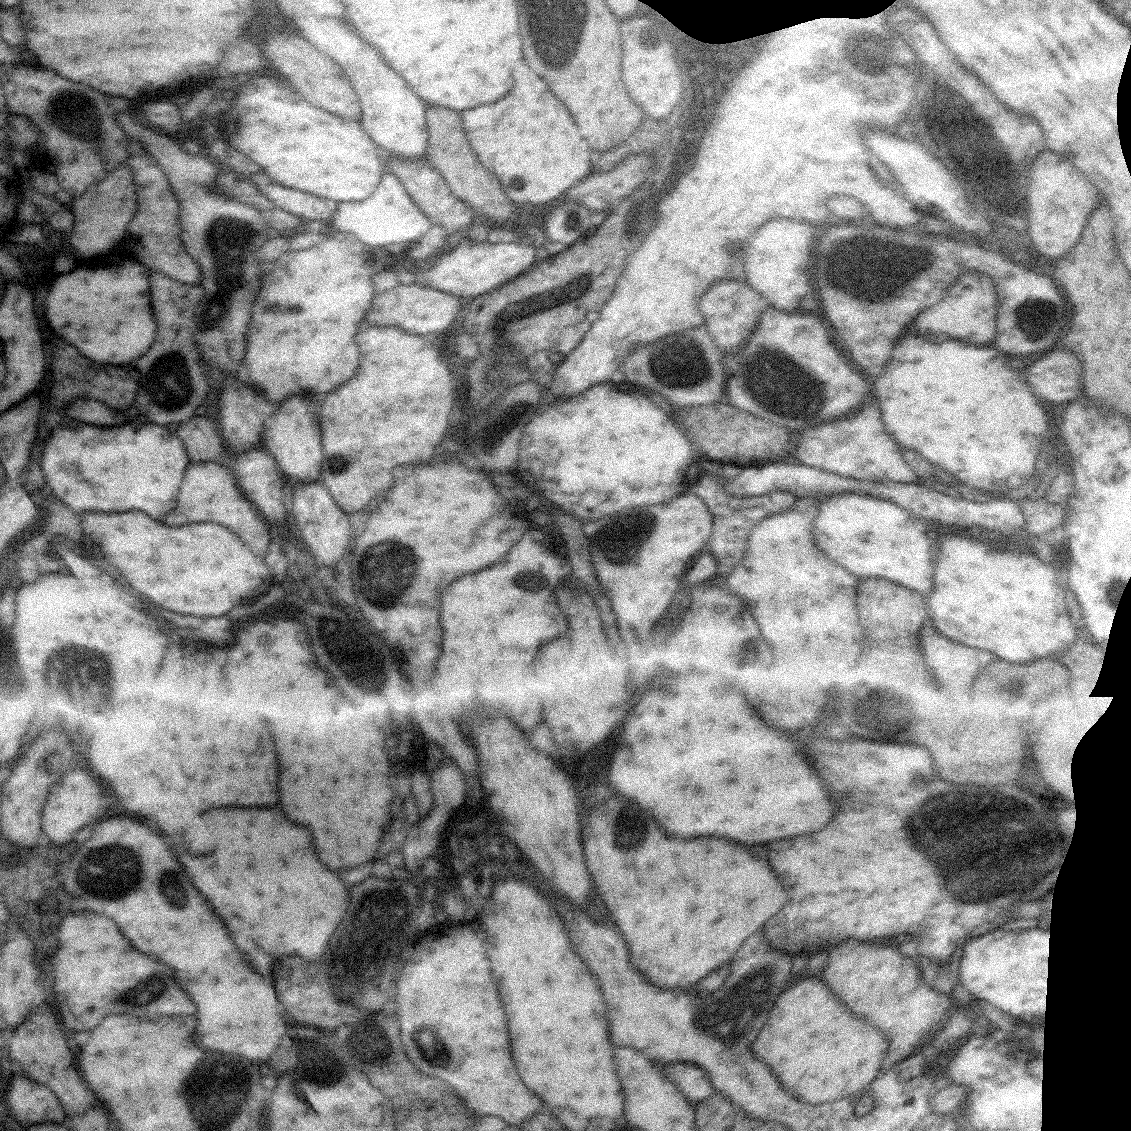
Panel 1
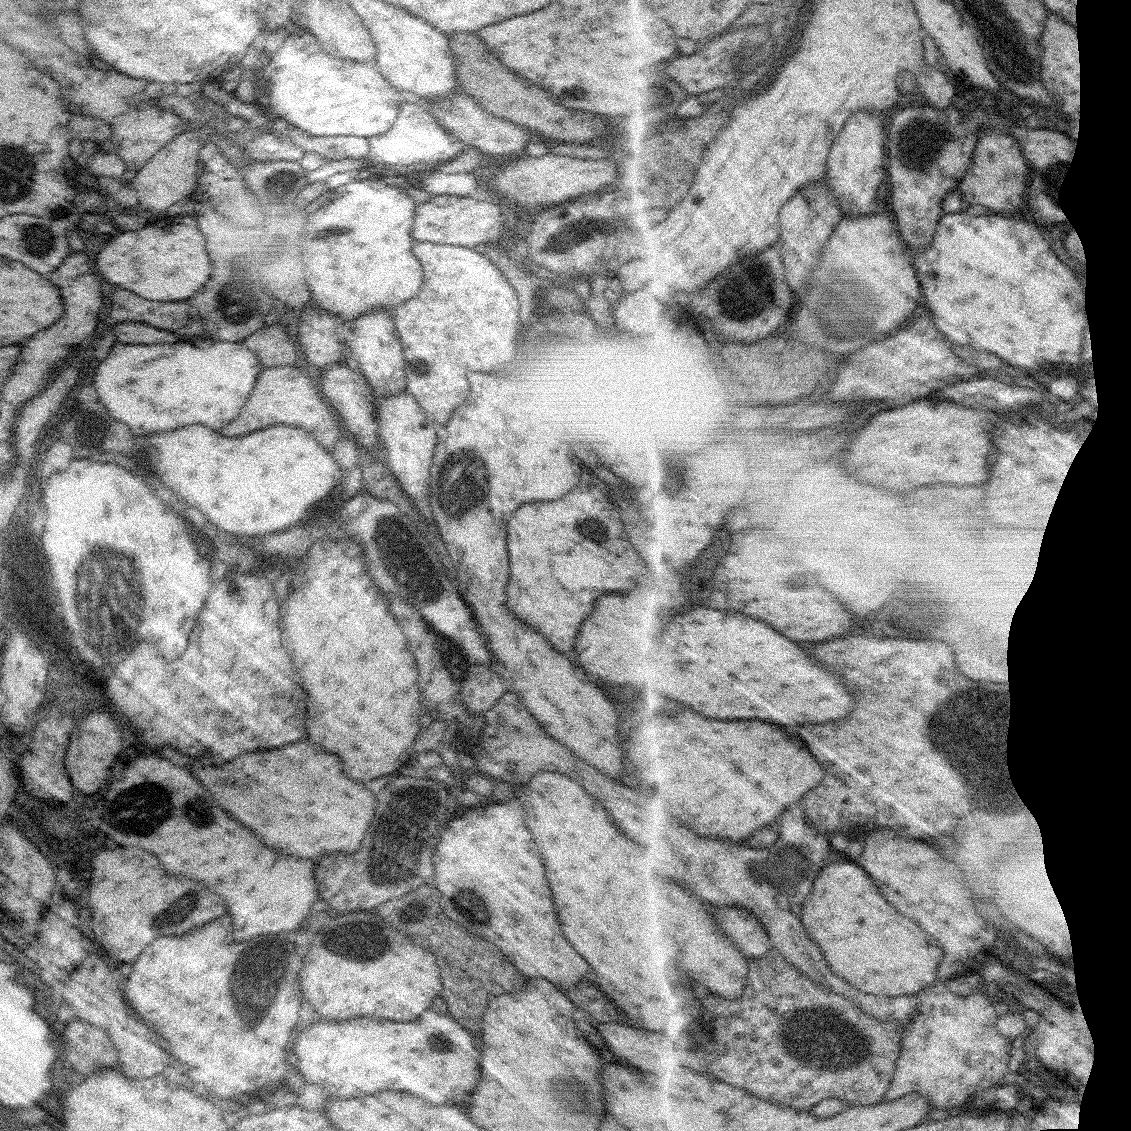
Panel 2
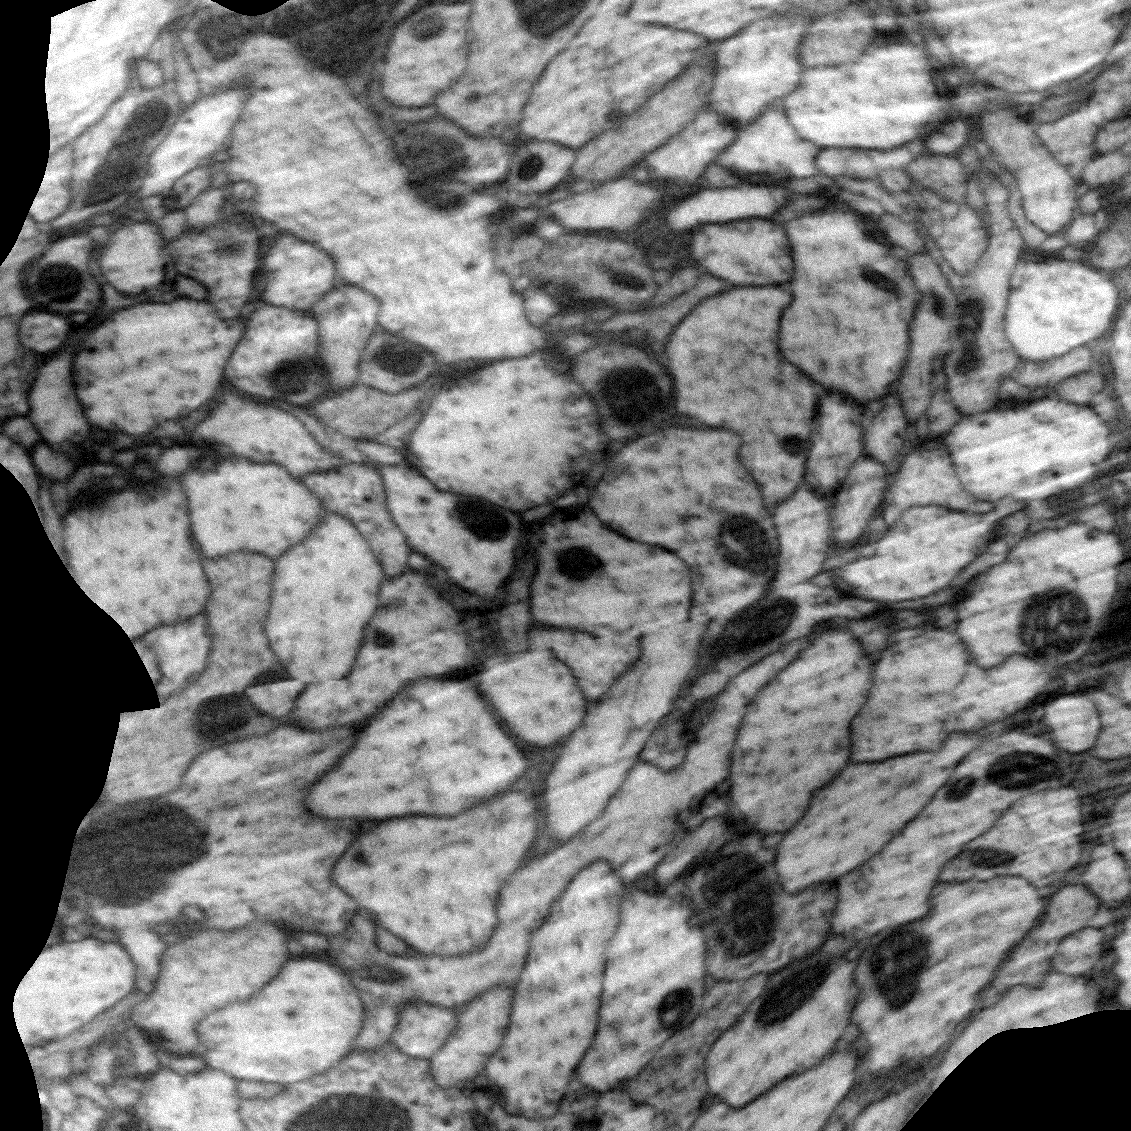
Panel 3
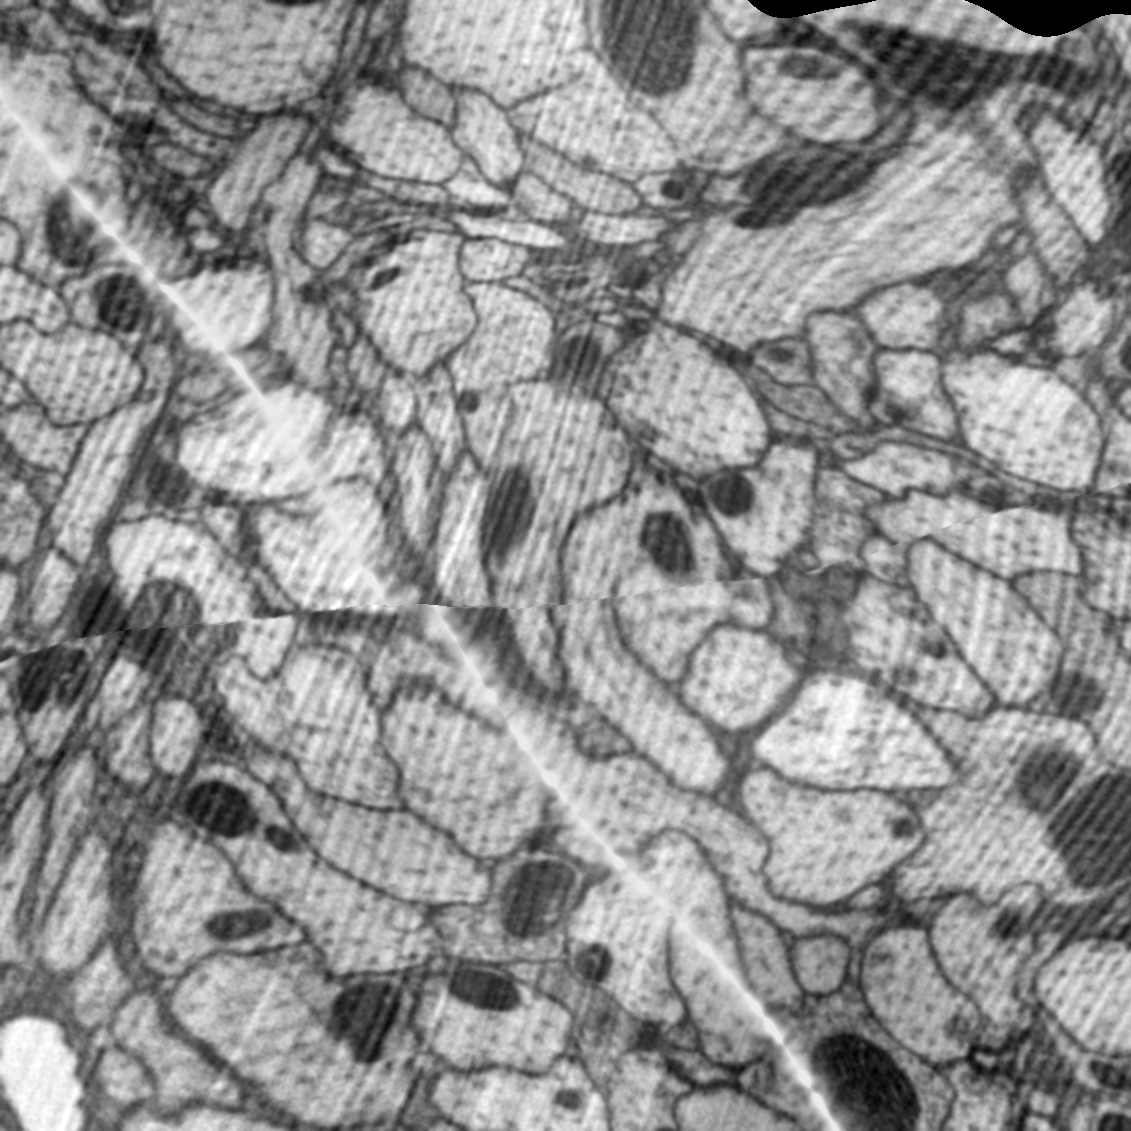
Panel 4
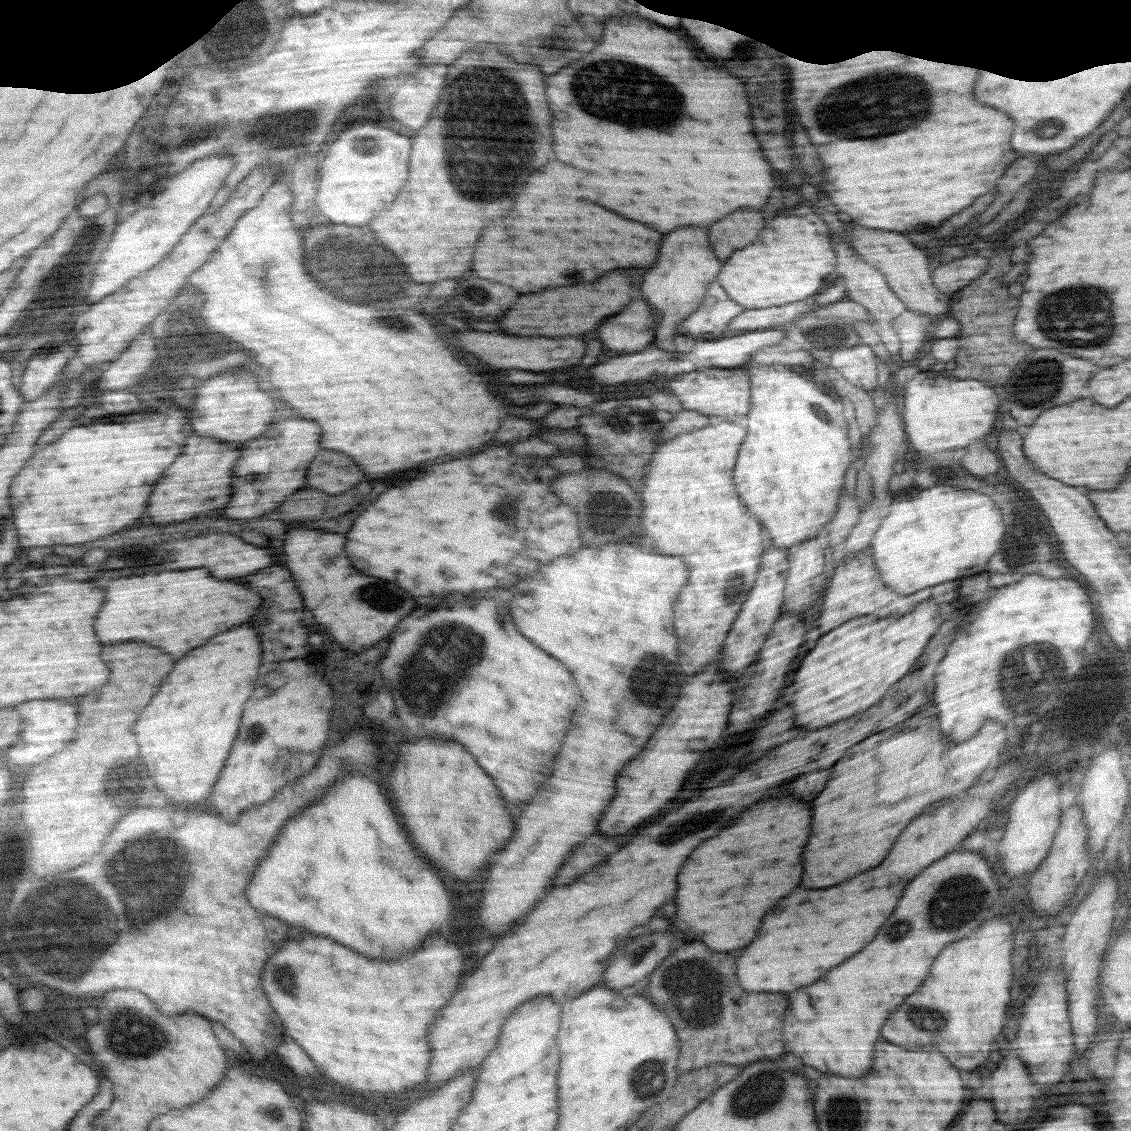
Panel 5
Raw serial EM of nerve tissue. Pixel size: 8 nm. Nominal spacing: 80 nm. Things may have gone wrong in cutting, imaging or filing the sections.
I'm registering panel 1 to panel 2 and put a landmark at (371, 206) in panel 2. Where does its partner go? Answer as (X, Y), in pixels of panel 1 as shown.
(323, 284)

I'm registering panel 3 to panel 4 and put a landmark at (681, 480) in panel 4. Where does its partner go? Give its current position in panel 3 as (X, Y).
(534, 516)

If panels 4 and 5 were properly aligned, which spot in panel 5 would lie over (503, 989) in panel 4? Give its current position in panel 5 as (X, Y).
(738, 1094)

